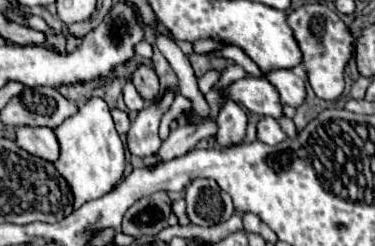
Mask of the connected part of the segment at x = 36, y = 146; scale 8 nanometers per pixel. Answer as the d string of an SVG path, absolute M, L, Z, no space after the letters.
M18 127L16 143L30 155L38 155L50 163L58 161L58 139L48 127Z

